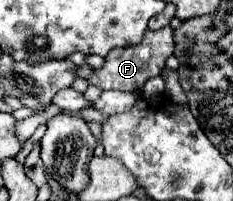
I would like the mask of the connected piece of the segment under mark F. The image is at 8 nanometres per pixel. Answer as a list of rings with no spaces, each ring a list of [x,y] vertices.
[[[169,26],[161,30],[147,30],[143,40],[129,48],[115,48],[107,54],[105,64],[99,70],[93,70],[93,74],[87,78],[87,84],[99,86],[103,90],[121,90],[121,92],[139,92],[143,84],[159,76],[165,68],[165,60],[173,54],[173,30]]]

